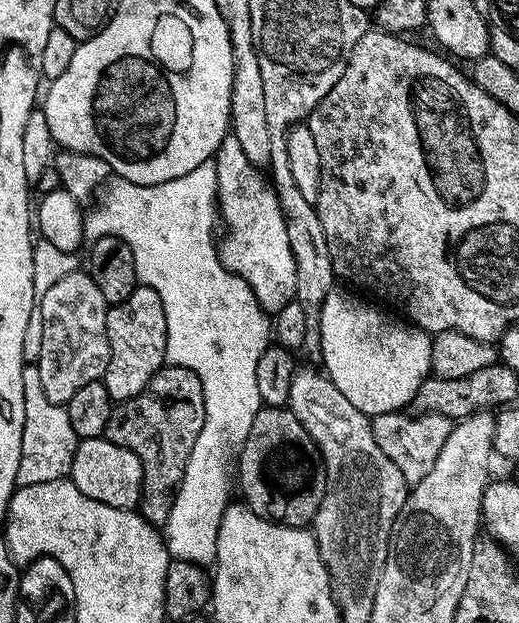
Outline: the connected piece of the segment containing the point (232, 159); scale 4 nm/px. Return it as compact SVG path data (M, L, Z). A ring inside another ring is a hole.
M228 136L220 144L212 161L216 168L216 188L218 189L216 210L220 215L221 225L222 222L226 225L226 231L223 234L221 231L220 241L217 243L218 259L226 271L230 274L238 274L244 279L263 311L276 312L295 297L294 277L296 276L292 248L288 244L286 218L282 215L282 206L278 202L278 196L274 192L273 185L265 177L262 179L258 175L261 173L250 163L248 156L244 156L240 148L240 140Z

